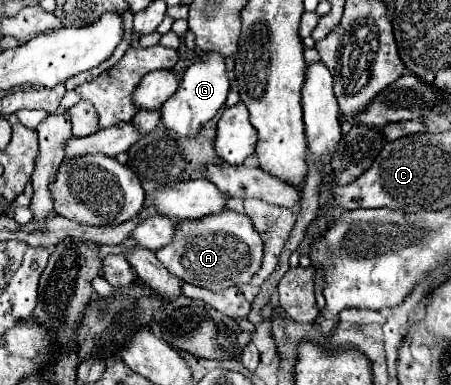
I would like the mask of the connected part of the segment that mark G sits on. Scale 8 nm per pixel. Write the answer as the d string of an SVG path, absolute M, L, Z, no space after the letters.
M205 53L197 63L193 63L181 77L181 87L173 97L169 97L159 113L161 113L161 123L175 131L177 135L183 137L197 137L199 129L215 117L215 113L221 109L221 105L227 99L229 91L229 79L225 75L225 63L223 57L217 53Z

